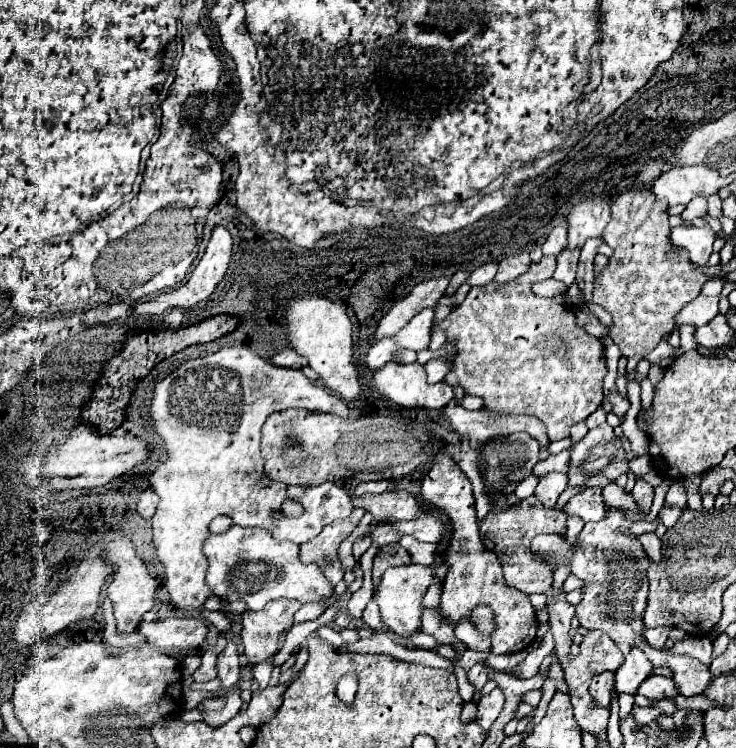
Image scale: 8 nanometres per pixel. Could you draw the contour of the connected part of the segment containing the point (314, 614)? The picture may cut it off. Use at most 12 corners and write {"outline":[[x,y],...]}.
{"outline":[[320,602],[304,604],[294,624],[317,619],[326,607]]}

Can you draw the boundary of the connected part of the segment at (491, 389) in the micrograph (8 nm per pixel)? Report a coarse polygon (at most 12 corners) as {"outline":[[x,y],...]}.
{"outline":[[541,258],[441,324],[447,384],[551,440],[601,406],[603,344],[539,298]]}

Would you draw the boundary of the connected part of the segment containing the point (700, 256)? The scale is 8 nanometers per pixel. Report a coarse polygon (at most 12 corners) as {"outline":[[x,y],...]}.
{"outline":[[693,226],[673,228],[675,246],[691,254],[691,262],[707,266],[715,232]]}

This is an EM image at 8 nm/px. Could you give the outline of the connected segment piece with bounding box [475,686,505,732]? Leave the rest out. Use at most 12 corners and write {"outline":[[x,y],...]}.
{"outline":[[497,686],[477,704],[477,724],[487,732],[503,710],[505,696]]}

